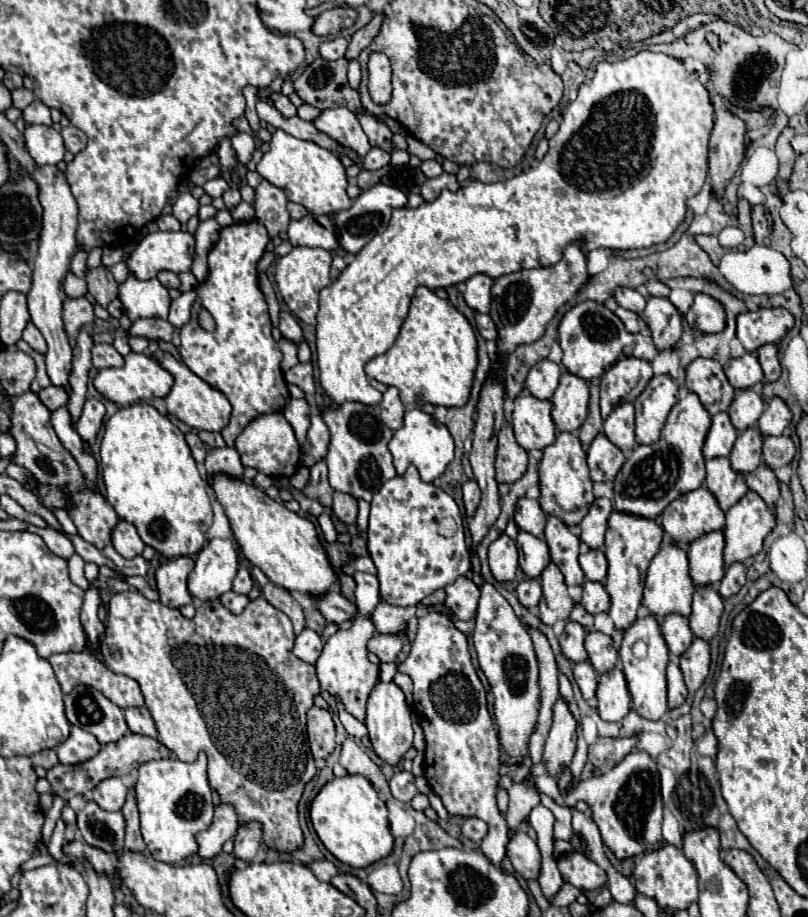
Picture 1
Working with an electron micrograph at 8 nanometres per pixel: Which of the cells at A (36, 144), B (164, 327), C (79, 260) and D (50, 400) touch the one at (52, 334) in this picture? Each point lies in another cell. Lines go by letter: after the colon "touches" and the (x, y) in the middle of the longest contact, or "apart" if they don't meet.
A: touches (46, 165)
B: apart
C: touches (72, 257)
D: touches (61, 388)

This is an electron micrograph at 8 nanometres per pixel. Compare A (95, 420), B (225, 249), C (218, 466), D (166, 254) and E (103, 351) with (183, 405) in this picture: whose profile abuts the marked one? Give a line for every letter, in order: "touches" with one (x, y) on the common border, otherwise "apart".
A: apart
B: touches (212, 388)
C: apart
D: apart
E: apart

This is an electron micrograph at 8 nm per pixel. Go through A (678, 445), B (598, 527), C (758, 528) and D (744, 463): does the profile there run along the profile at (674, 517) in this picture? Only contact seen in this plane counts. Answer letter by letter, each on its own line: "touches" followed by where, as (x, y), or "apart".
A: touches (677, 497)
B: apart
C: touches (724, 522)
D: apart

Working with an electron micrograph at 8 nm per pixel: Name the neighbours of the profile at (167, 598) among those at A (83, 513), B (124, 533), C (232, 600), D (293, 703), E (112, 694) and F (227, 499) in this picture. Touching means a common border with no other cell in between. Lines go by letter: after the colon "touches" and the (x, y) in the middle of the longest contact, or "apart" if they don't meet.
A: apart
B: apart
C: apart
D: touches (167, 605)
E: apart
F: apart

